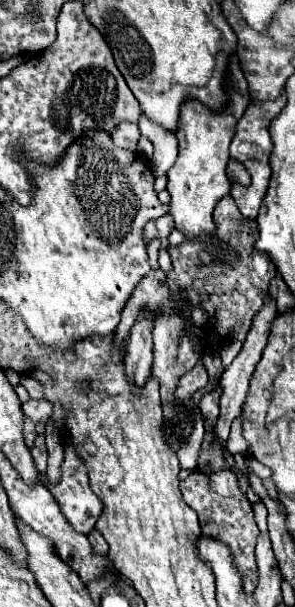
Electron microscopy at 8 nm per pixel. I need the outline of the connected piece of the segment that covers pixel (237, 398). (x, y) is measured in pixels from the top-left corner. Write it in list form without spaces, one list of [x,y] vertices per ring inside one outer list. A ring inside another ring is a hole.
[[[267,296],[267,302],[263,302],[263,310],[259,310],[259,314],[255,314],[255,318],[253,318],[251,330],[249,330],[249,334],[247,334],[247,338],[245,338],[245,342],[243,342],[241,352],[237,354],[237,358],[231,362],[231,366],[229,366],[229,368],[223,372],[223,376],[221,376],[223,396],[221,396],[221,414],[219,414],[219,420],[217,420],[217,436],[223,438],[223,440],[227,440],[231,422],[233,422],[233,418],[235,418],[235,416],[241,412],[241,408],[243,408],[243,402],[245,402],[247,390],[249,390],[249,380],[251,380],[251,376],[253,376],[253,372],[255,372],[257,362],[261,360],[261,352],[263,352],[263,348],[265,348],[265,344],[267,344],[267,336],[269,336],[269,324],[271,324],[271,320],[275,318],[275,314],[277,314],[277,304],[275,304],[275,300],[273,300],[271,296]]]

